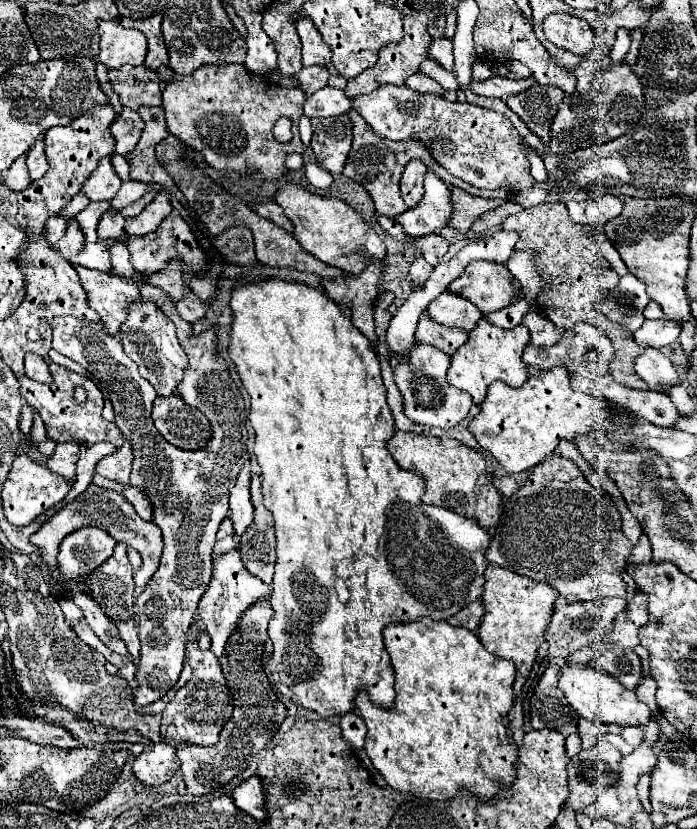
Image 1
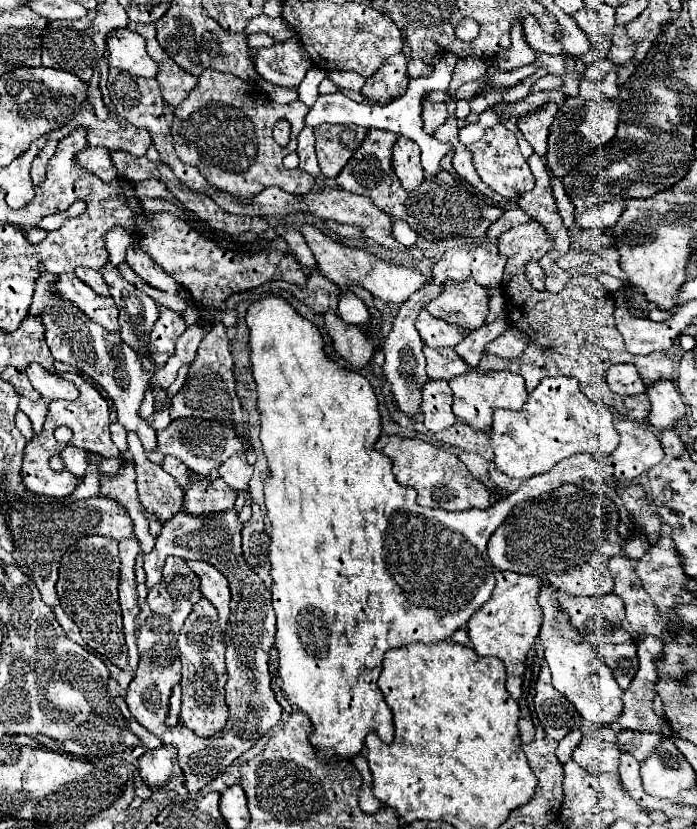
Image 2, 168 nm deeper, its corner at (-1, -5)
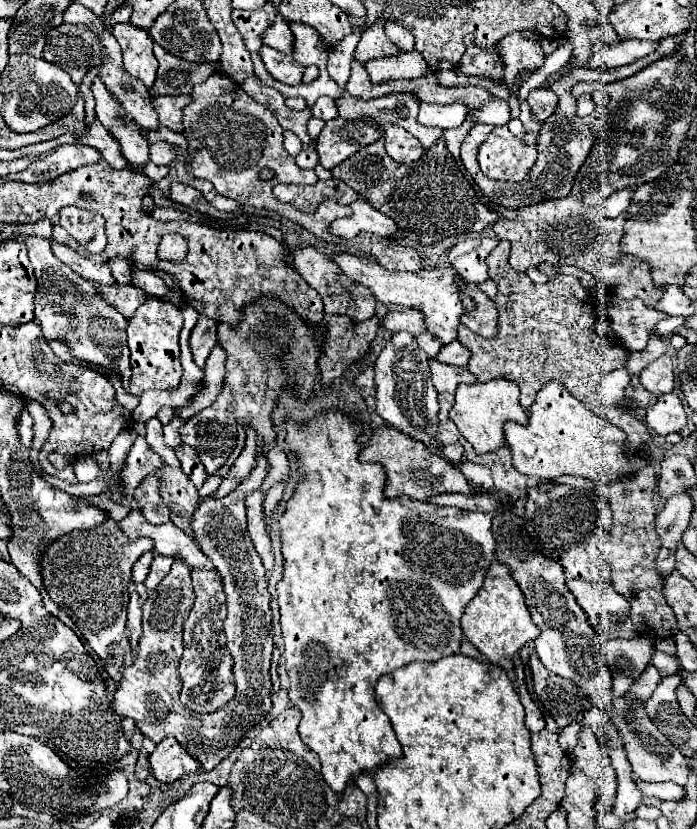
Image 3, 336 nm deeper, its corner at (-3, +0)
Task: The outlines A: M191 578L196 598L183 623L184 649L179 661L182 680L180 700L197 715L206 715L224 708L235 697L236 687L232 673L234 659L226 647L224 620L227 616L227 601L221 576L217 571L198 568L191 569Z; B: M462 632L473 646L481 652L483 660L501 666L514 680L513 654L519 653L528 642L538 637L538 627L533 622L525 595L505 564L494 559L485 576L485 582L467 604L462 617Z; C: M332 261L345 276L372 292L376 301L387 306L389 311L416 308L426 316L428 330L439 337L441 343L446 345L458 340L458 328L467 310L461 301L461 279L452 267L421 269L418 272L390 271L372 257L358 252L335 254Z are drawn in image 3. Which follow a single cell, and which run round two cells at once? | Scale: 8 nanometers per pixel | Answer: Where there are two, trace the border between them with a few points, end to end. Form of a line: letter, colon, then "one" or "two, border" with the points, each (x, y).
A: one
B: one
C: one

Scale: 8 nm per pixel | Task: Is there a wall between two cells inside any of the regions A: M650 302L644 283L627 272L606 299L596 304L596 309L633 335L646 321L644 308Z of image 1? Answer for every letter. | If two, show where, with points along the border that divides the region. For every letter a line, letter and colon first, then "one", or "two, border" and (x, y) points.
A: one

